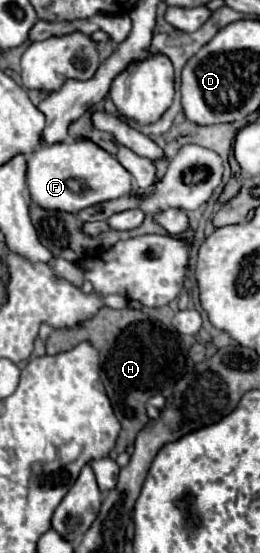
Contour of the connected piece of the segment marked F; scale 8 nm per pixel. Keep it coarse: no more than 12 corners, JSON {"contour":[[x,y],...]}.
{"contour":[[87,138],[35,150],[37,206],[77,214],[127,196],[133,176]]}

